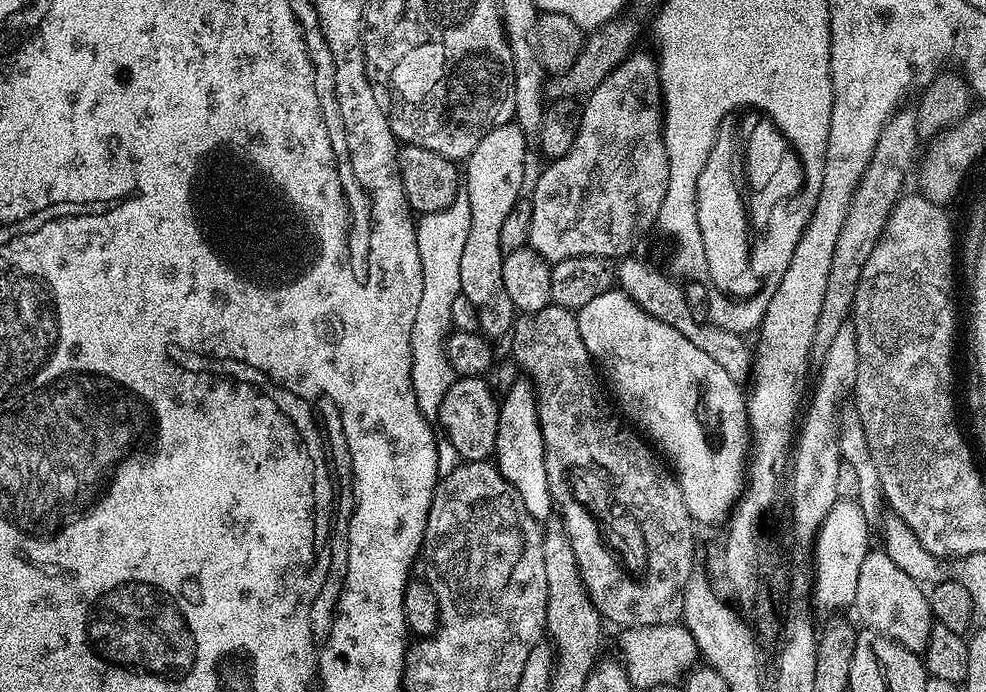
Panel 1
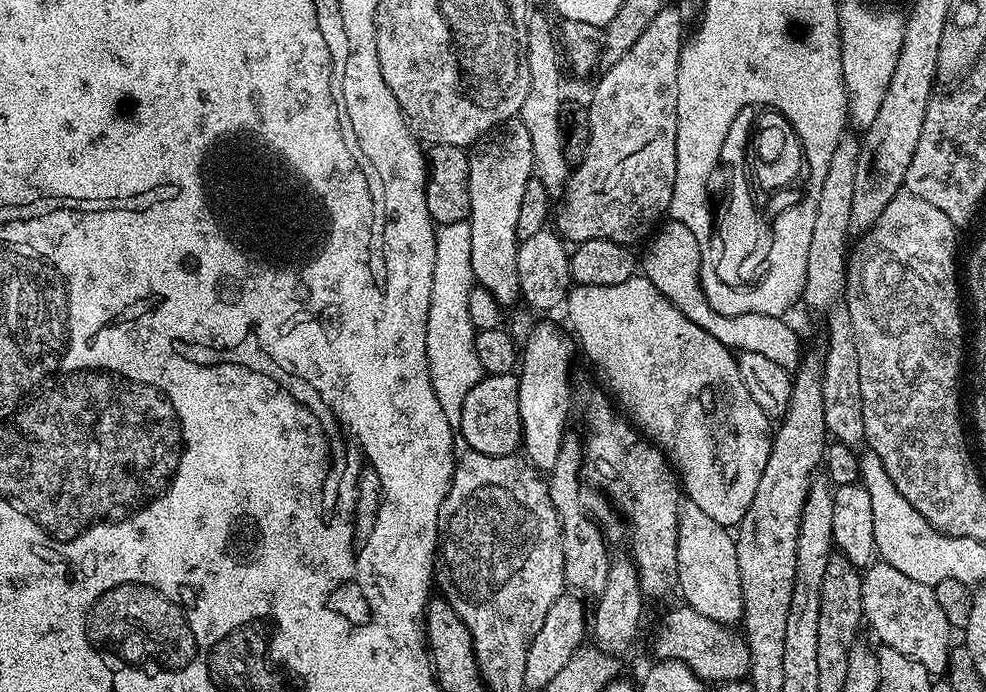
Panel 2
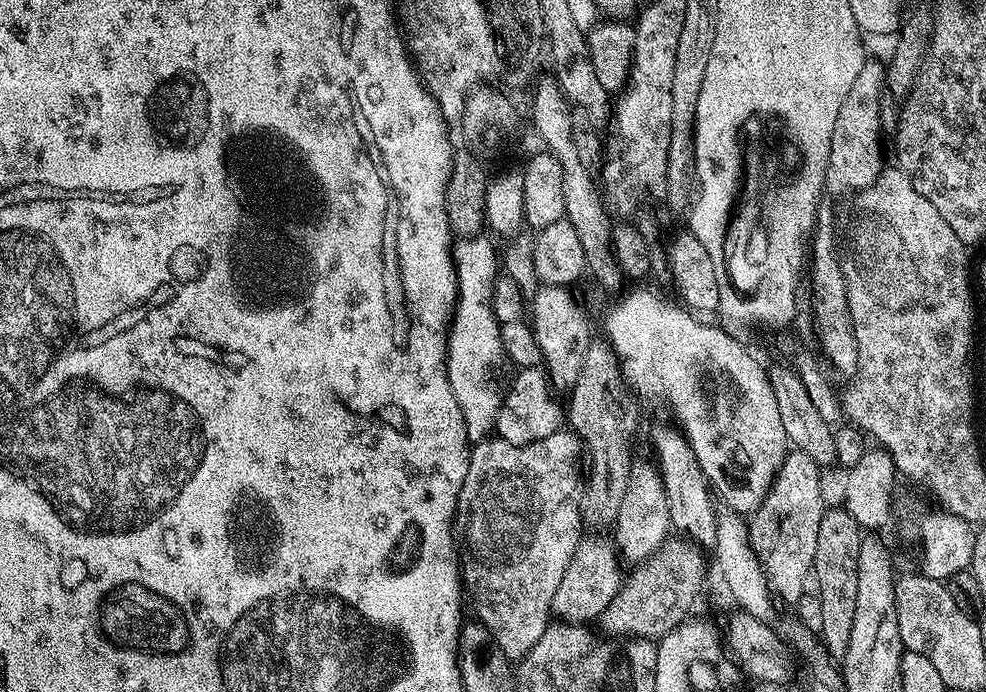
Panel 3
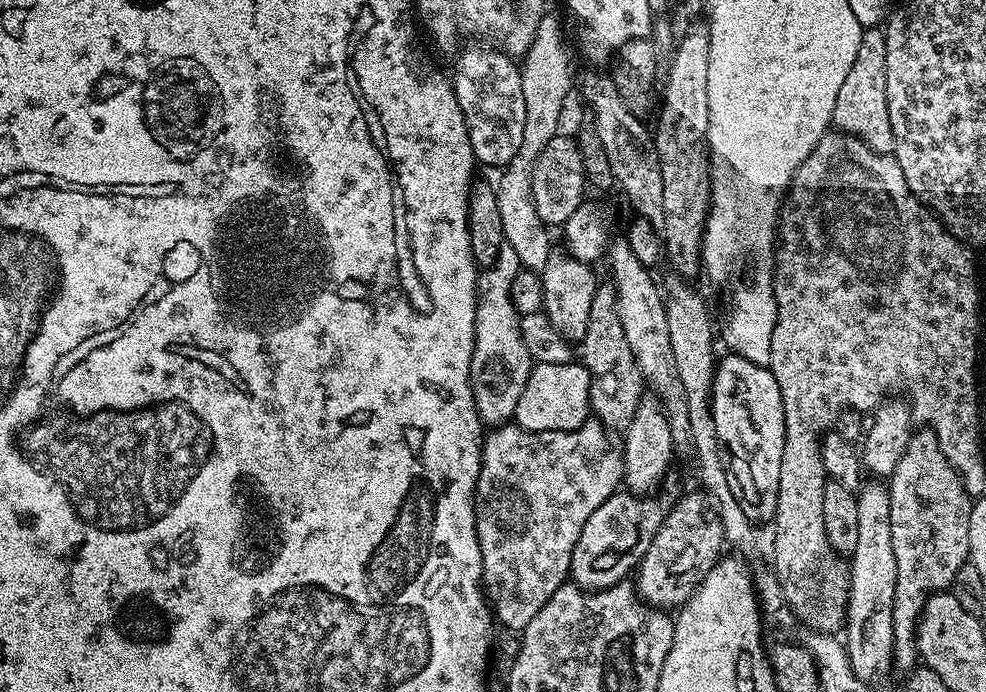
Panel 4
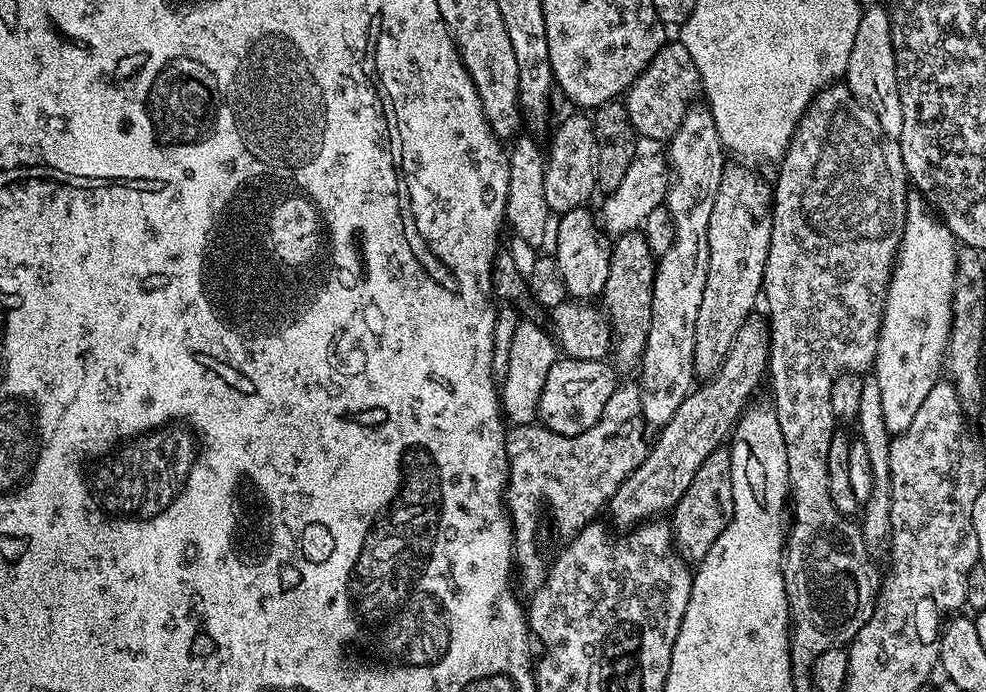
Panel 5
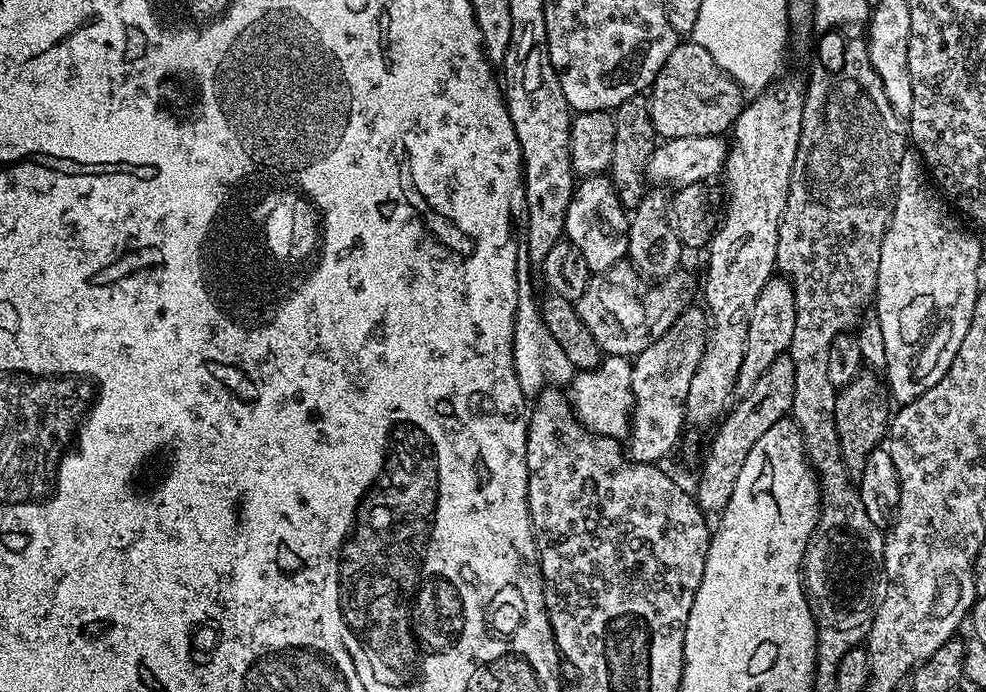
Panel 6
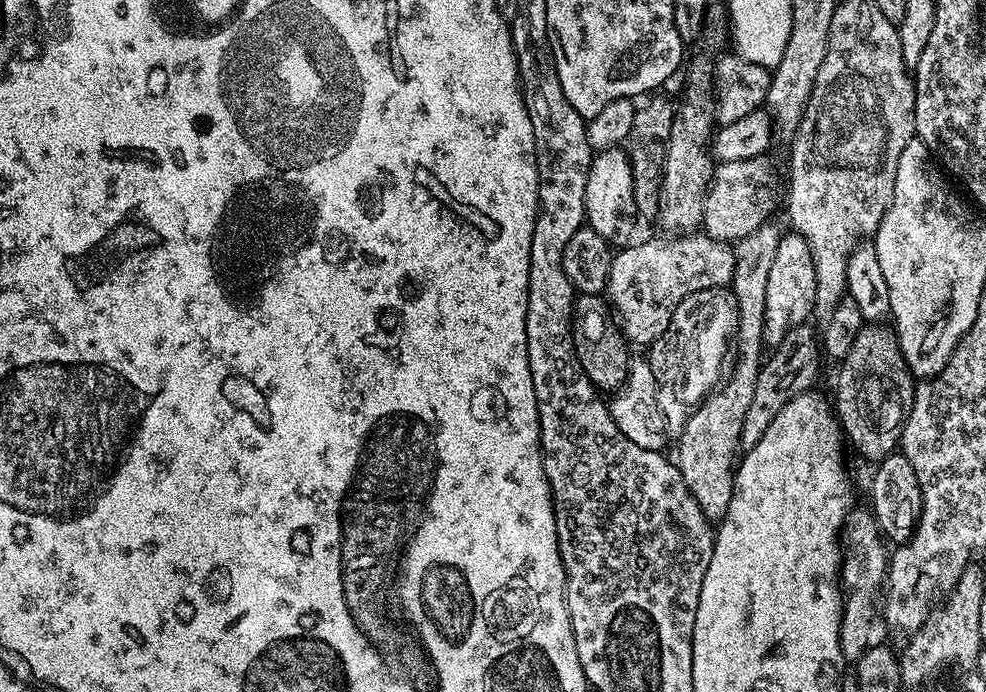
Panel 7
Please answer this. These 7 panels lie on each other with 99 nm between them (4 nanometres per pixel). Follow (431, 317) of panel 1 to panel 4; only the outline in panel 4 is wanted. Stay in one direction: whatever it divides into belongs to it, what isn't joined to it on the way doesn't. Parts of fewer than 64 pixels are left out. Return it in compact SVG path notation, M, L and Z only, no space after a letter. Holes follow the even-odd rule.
M504 241L497 260L477 275L476 337L472 351L472 397L481 421L503 426L515 417L518 398L526 386L534 361L528 355L520 333L520 316L512 300L514 278L522 270L512 245Z

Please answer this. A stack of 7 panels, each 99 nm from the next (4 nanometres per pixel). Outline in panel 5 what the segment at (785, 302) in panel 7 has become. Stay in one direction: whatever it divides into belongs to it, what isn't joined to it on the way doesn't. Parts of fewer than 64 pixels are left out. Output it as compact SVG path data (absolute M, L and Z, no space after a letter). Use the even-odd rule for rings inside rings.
M749 319L747 324L738 330L730 354L716 371L716 375L695 389L674 410L674 418L659 429L656 445L648 449L648 456L616 488L612 495L610 509L612 516L620 524L636 526L641 522L659 517L660 512L671 513L673 508L686 493L687 487L698 473L702 462L706 461L712 451L721 447L729 439L734 425L742 413L749 407L752 395L760 383L765 383L768 372L768 359L772 349L770 328L763 319ZM764 323L764 324L763 324ZM700 388L700 389L699 389Z

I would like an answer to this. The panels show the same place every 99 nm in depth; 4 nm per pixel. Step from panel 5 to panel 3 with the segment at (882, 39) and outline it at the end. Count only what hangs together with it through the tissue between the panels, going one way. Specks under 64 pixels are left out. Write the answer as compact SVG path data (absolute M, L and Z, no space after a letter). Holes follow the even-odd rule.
M872 58L865 59L862 70L854 78L854 86L850 86L850 94L842 98L842 106L838 109L838 118L834 121L834 138L830 138L830 158L824 171L823 187L828 188L832 196L851 197L863 188L876 181L880 172L880 109L886 86L886 68Z

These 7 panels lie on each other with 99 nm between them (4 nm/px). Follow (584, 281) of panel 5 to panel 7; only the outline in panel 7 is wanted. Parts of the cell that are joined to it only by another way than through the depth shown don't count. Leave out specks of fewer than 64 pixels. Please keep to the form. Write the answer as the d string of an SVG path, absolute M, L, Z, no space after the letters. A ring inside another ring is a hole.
M623 147L608 148L592 157L590 174L586 178L586 206L584 219L610 246L624 246L633 239L638 215L634 200L634 177L631 163Z

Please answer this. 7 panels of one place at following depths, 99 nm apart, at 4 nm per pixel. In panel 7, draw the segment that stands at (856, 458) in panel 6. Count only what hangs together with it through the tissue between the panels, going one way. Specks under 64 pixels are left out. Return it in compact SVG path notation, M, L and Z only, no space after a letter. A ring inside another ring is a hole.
M864 326L854 339L850 352L846 354L839 368L840 373L836 376L834 415L843 439L847 443L848 440L852 443L853 450L862 459L872 460L871 462L882 461L892 452L897 451L900 443L900 429L904 427L904 419L907 418L908 411L912 409L914 391L914 377L902 358L895 331L888 326Z

